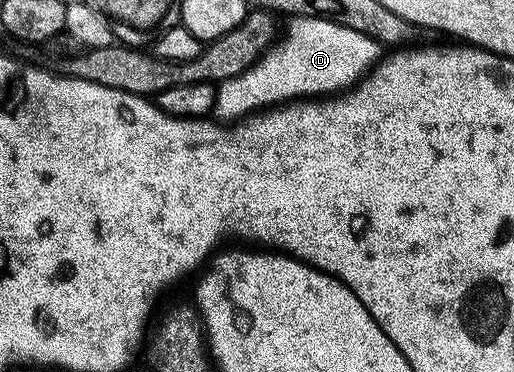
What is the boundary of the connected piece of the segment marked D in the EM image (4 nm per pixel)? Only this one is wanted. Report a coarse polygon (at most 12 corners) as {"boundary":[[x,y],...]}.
{"boundary":[[296,17],[219,84],[217,120],[339,97],[381,62],[354,29]]}

